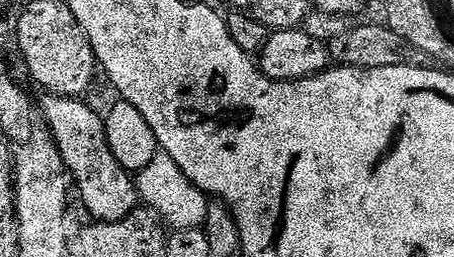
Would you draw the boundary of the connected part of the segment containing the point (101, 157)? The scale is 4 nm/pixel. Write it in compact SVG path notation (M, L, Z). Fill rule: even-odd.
M46 95L42 99L40 109L50 129L51 140L61 153L73 182L75 179L79 195L94 215L93 220L119 221L133 213L140 198L129 172L118 163L108 145L103 116L75 98Z

